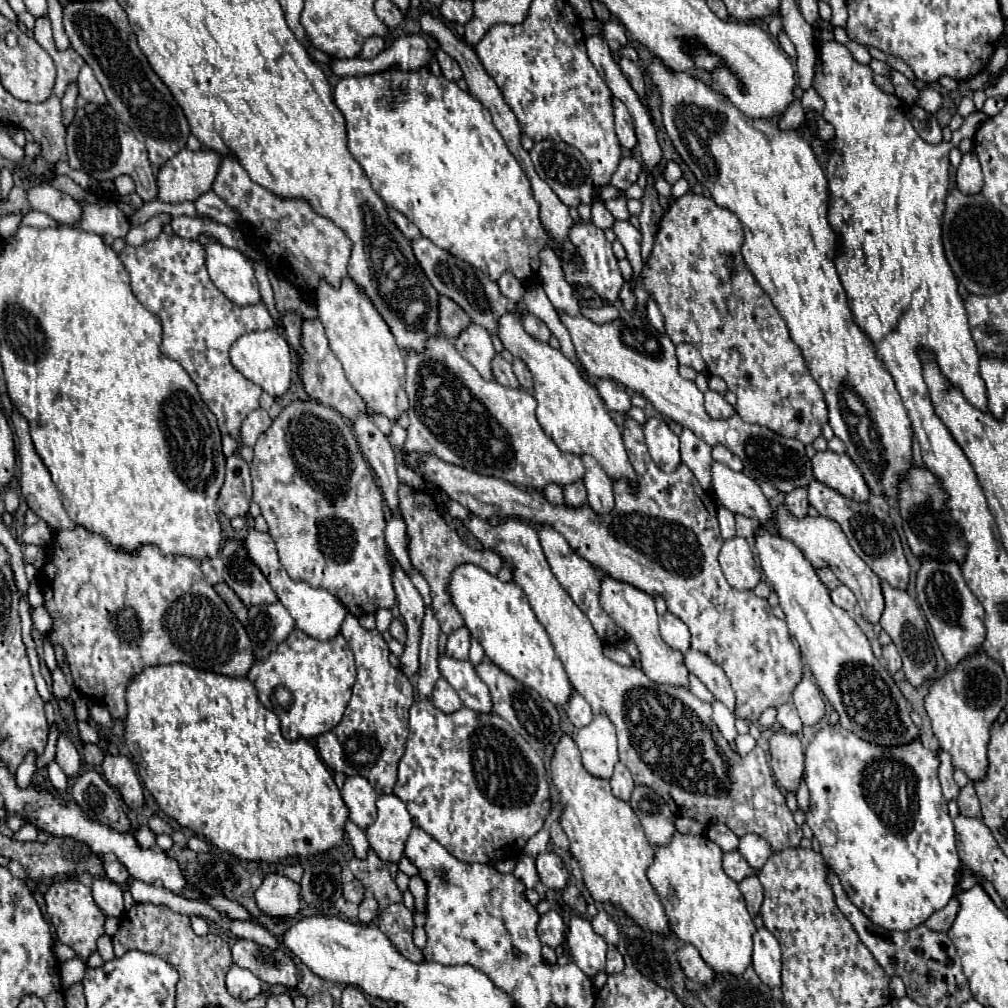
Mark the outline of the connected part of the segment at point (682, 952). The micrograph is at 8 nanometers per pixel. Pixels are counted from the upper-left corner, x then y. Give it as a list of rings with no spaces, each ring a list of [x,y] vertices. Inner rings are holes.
[[[684,945],[682,949],[678,949],[678,961],[688,979],[704,983],[704,985],[712,985],[714,971],[712,971],[712,967],[708,967],[704,963],[704,959],[700,957],[700,953],[694,945]]]

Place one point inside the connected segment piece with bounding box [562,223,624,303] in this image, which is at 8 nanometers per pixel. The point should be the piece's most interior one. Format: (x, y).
(600, 269)

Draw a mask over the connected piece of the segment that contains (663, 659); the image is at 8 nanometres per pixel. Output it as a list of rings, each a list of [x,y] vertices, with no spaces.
[[[604,575],[600,581],[600,605],[614,619],[614,623],[618,627],[622,627],[634,639],[634,643],[642,655],[642,671],[650,677],[650,681],[688,687],[688,669],[684,665],[684,657],[682,657],[682,653],[670,649],[662,641],[660,633],[658,633],[658,615],[654,609],[654,599],[648,593],[640,591],[634,585],[628,585],[624,581]]]

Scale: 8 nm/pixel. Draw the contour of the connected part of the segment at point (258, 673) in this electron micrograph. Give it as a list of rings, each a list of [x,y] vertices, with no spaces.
[[[294,629],[266,661],[254,663],[246,677],[254,683],[260,703],[278,715],[288,741],[312,739],[336,727],[344,715],[356,681],[354,653],[340,633],[330,641],[318,641]]]

